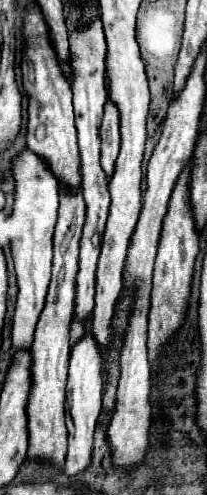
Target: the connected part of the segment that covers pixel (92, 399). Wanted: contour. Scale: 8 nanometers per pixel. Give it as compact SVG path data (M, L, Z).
M90 328L86 336L76 342L70 354L70 376L66 386L66 426L68 426L68 456L66 456L66 476L78 476L90 466L92 460L92 436L96 428L98 414L102 410L102 376L100 376L100 352L92 338Z

